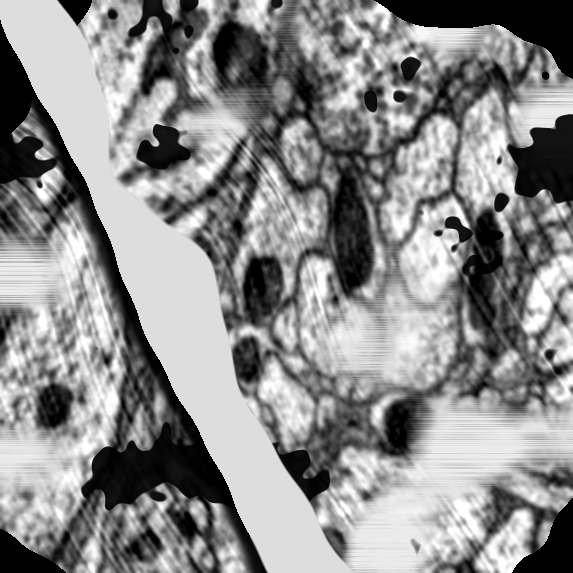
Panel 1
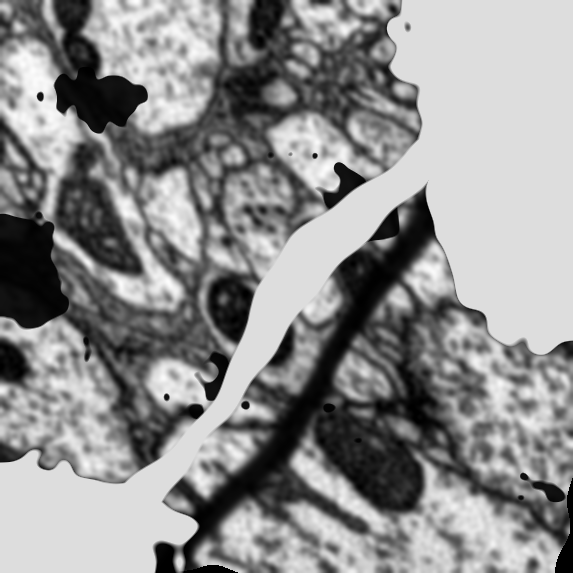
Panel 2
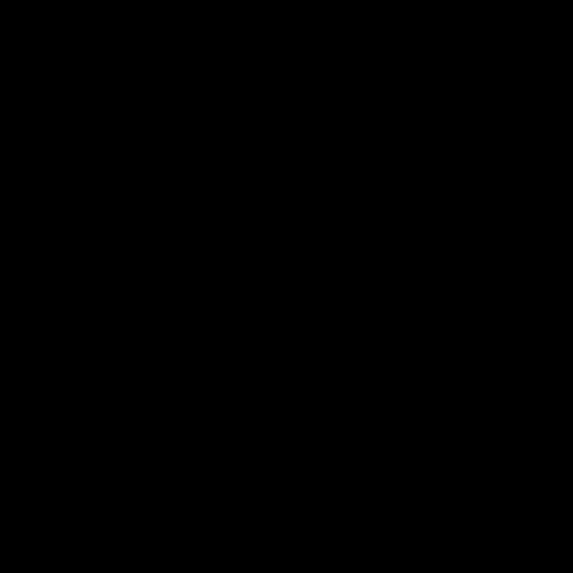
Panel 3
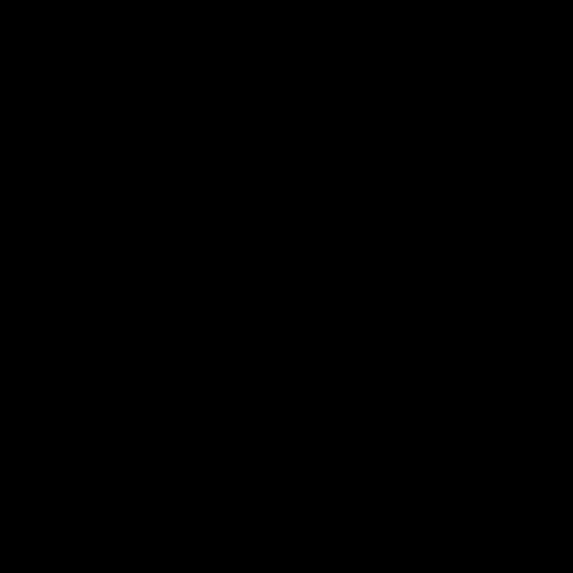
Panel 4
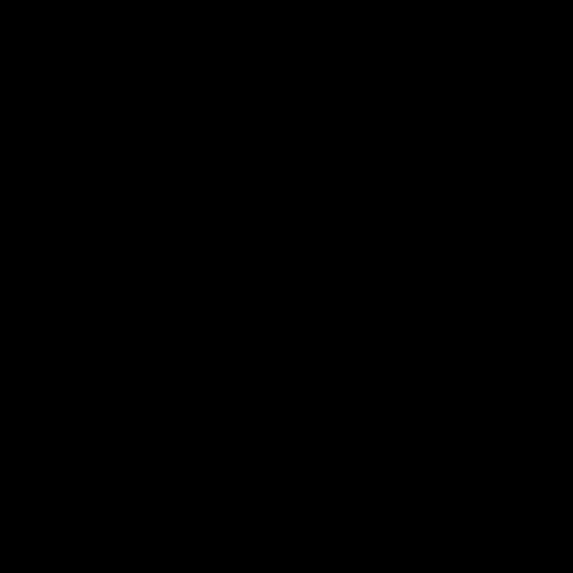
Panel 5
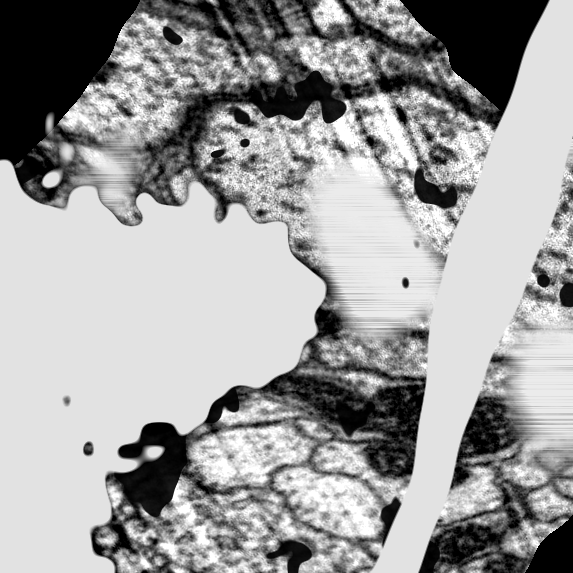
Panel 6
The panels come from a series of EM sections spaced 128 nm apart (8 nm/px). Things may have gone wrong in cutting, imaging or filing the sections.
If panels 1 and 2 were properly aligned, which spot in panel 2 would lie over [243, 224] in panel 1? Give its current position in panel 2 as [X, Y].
[281, 389]

